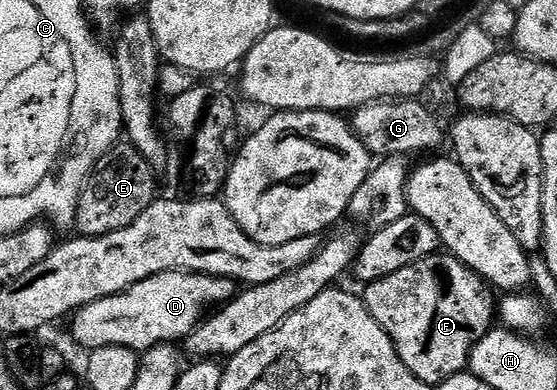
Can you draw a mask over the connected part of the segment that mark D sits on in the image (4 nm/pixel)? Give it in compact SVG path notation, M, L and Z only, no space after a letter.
M164 271L147 277L111 297L103 297L99 301L83 305L72 316L71 339L81 349L87 347L148 349L158 347L161 343L177 343L197 330L208 307L213 309L218 305L225 305L234 298L233 287L235 287L234 280L219 275L192 271Z

